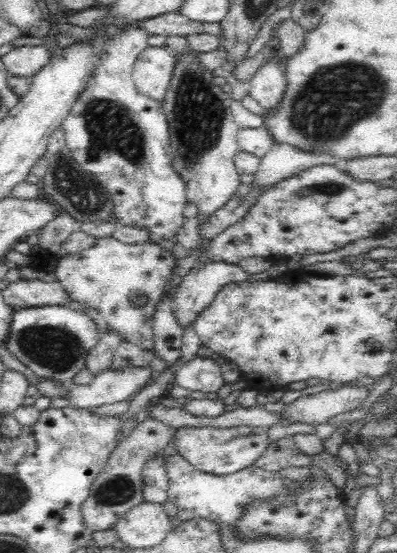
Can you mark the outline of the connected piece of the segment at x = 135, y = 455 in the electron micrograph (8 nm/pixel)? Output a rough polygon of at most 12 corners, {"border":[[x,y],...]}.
{"border":[[149,417],[122,438],[91,483],[91,532],[145,501],[143,469],[171,441]]}

